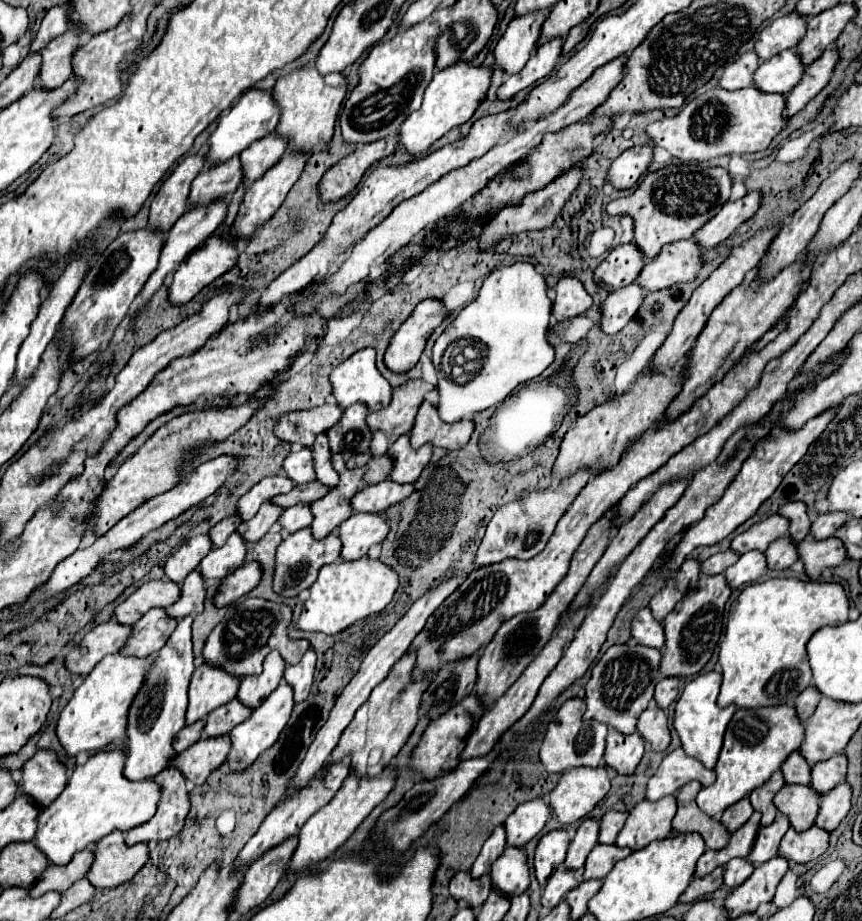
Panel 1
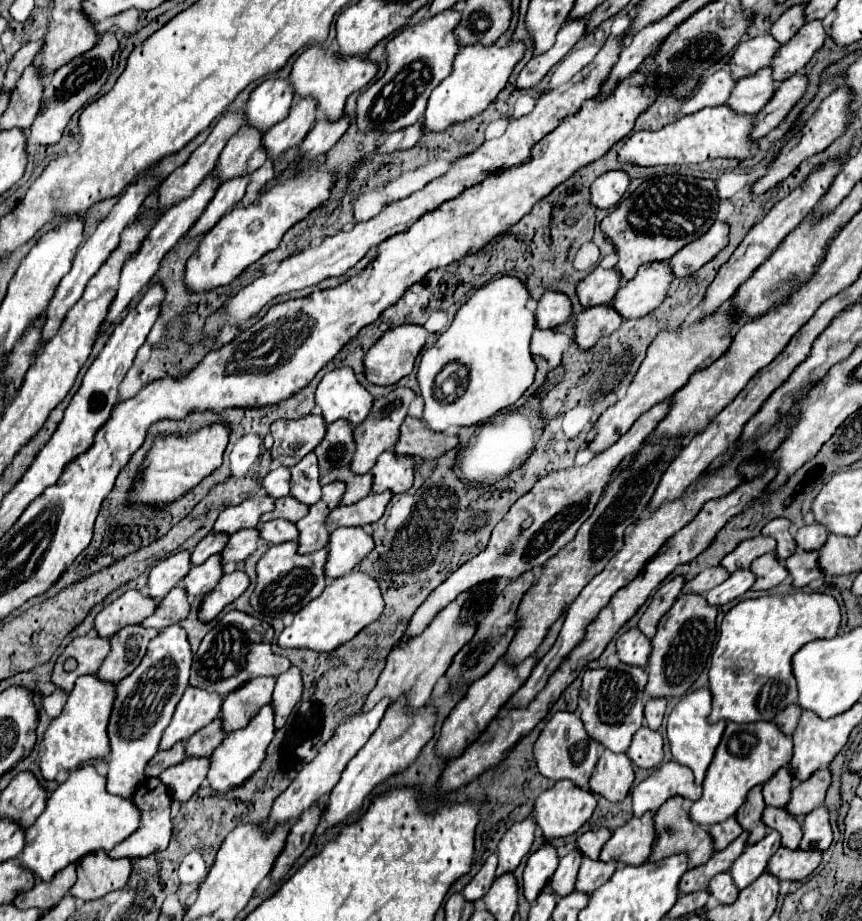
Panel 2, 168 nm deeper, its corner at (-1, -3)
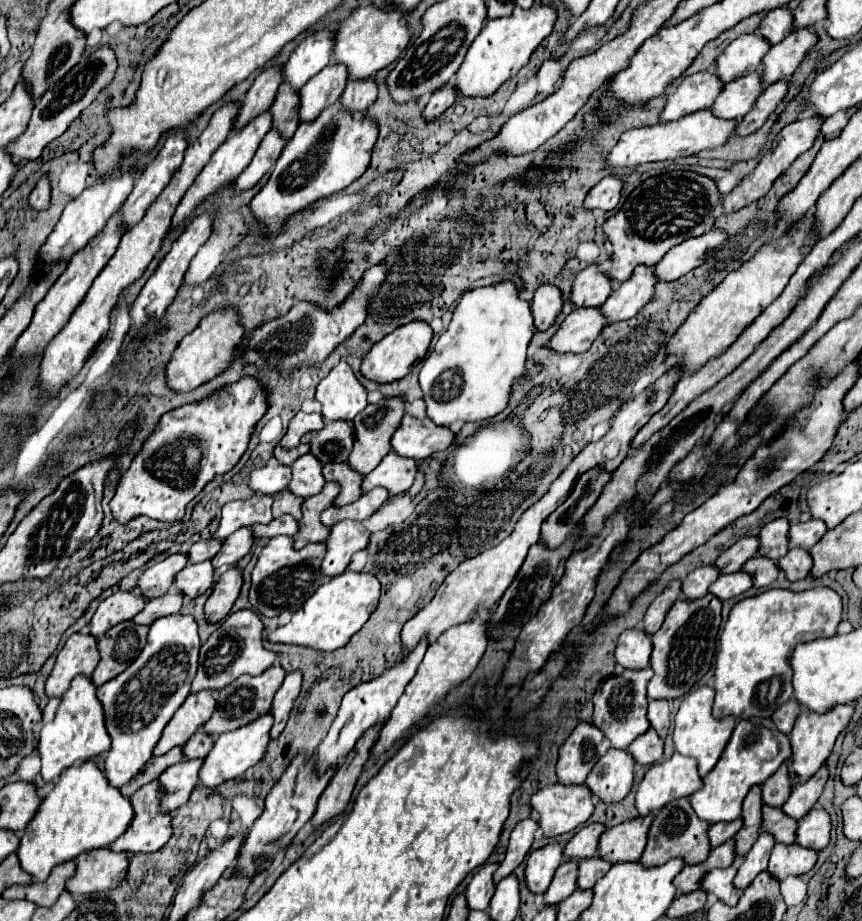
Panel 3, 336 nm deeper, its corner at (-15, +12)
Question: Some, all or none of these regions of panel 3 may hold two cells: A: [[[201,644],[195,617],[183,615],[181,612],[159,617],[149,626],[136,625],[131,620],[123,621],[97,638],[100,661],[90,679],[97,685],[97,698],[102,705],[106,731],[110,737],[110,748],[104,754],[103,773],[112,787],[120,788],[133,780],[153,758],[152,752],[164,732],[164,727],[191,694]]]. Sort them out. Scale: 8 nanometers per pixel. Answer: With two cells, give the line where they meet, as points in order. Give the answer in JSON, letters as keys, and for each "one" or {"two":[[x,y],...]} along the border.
{"A":{"two":[[149,626],[145,644],[131,663],[117,675],[97,687]]}}

